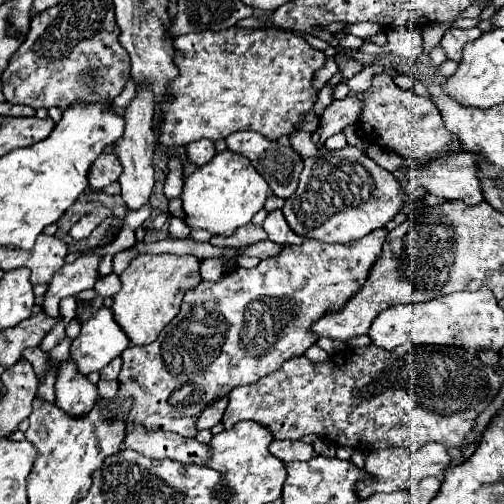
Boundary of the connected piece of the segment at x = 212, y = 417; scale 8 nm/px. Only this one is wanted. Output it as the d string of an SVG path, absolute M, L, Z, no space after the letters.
M221 397L221 401L215 401L213 405L209 405L209 407L199 415L199 419L197 419L197 429L211 429L211 427L215 427L215 425L221 421L221 417L223 417L223 411L225 411L225 407L227 407L227 401L229 401L229 397Z

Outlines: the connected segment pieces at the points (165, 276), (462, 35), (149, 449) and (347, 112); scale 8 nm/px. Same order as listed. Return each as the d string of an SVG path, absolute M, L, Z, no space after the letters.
M171 253L139 255L119 275L123 285L119 293L113 297L111 311L133 345L153 343L163 331L163 327L179 313L183 295L203 281L199 265L201 261L195 255L179 255L179 257Z
M473 27L473 29L449 29L445 31L443 39L441 39L441 47L445 49L447 57L453 61L461 61L463 57L463 47L475 39L481 37L481 29Z
M135 427L133 433L125 435L125 447L133 449L149 459L173 459L179 463L205 465L209 461L209 445L197 439L187 439L171 431L147 431Z
M365 93L347 95L341 101L333 101L321 115L321 125L317 129L320 137L319 142L324 143L327 137L339 133L343 127L353 125L357 121L357 117L361 115L363 101L365 101Z

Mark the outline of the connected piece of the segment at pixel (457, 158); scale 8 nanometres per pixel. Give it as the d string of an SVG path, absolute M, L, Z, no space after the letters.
M449 153L445 157L435 159L425 169L407 169L407 177L411 187L425 187L429 193L445 197L445 199L461 199L467 205L477 205L483 201L483 189L477 173L477 155L475 153Z

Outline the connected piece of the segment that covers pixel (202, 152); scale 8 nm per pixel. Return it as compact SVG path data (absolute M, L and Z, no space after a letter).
M199 139L199 141L193 141L187 145L187 157L195 165L205 165L209 161L209 157L213 157L213 153L217 153L217 151L215 151L213 141L209 141L209 139Z

